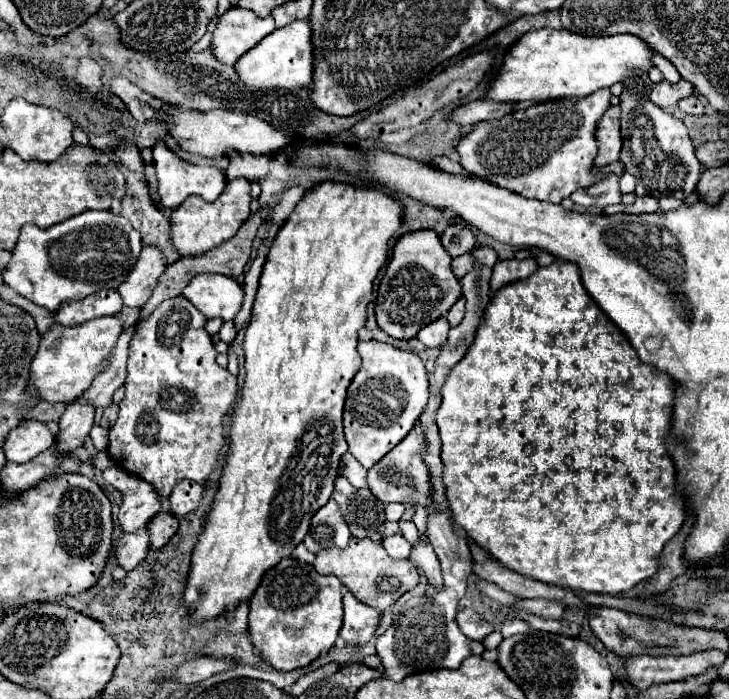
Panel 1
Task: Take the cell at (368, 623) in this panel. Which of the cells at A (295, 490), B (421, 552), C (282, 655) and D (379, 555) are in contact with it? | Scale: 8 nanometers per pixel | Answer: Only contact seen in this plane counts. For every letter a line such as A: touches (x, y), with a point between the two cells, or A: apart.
A: apart
B: apart
C: touches (342, 612)
D: touches (359, 599)

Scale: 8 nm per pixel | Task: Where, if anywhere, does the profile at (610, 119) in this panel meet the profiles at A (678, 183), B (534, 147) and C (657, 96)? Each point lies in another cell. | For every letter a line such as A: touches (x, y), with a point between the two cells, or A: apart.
A: touches (620, 134)
B: touches (596, 143)
C: apart

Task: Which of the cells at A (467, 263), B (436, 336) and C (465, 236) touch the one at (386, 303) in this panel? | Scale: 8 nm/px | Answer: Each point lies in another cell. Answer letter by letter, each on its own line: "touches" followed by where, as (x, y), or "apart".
A: touches (453, 270)
B: touches (429, 323)
C: touches (444, 247)

